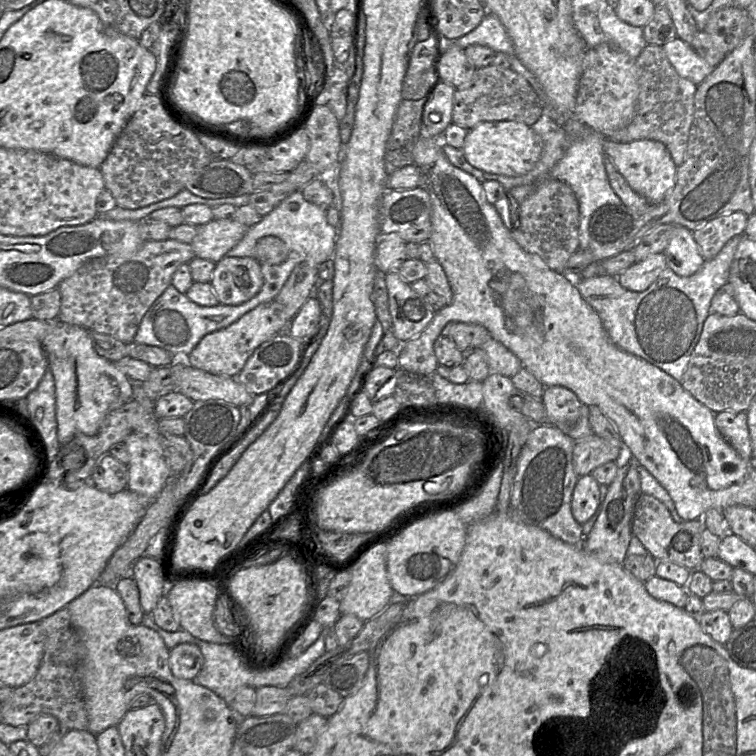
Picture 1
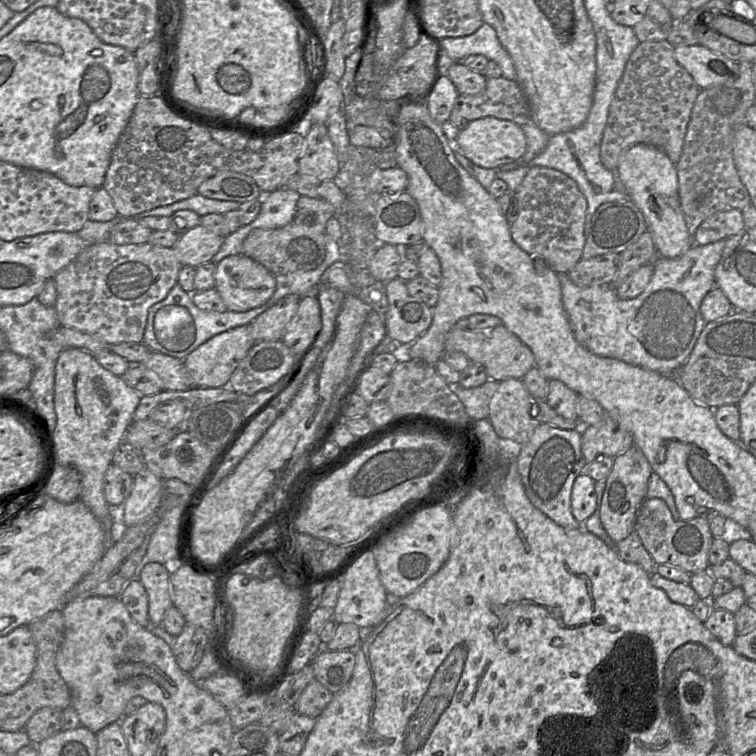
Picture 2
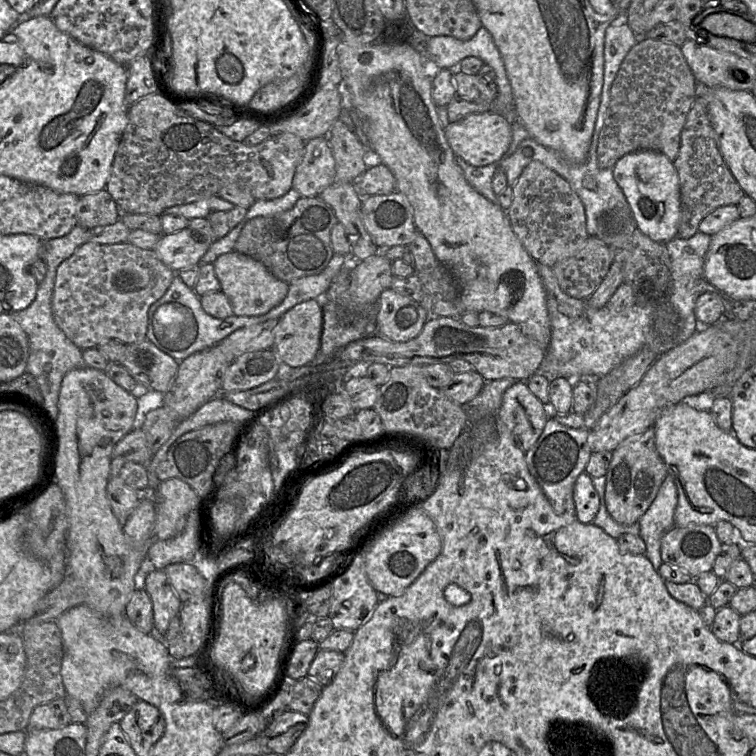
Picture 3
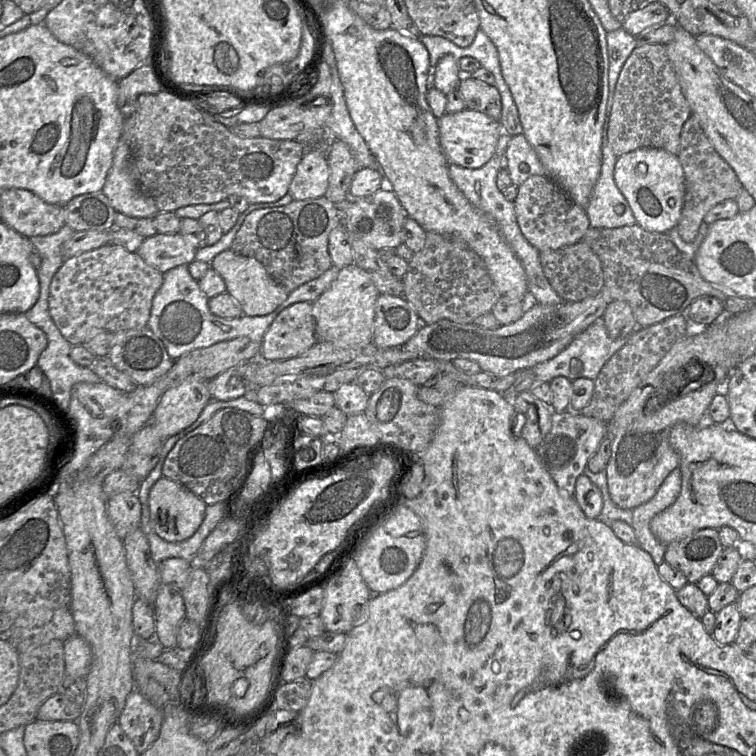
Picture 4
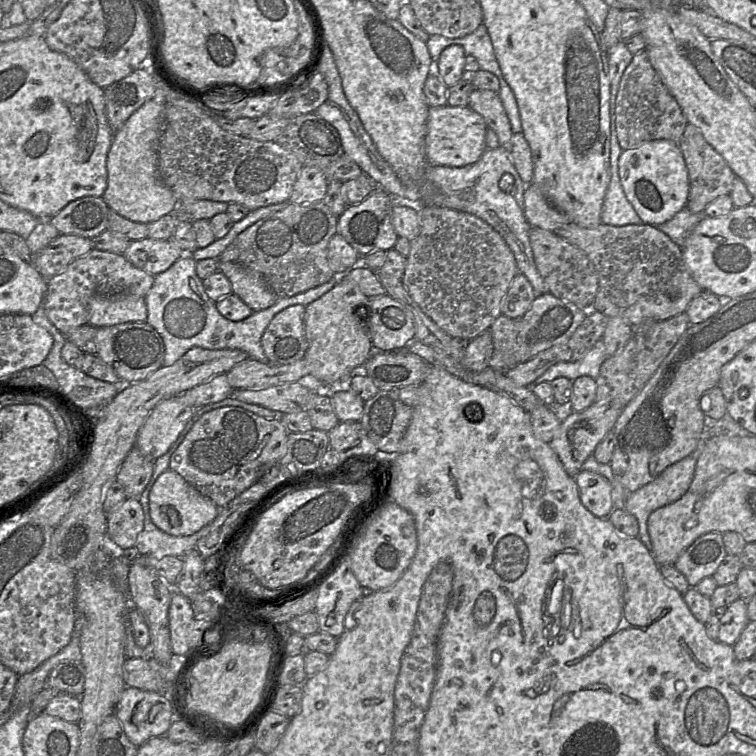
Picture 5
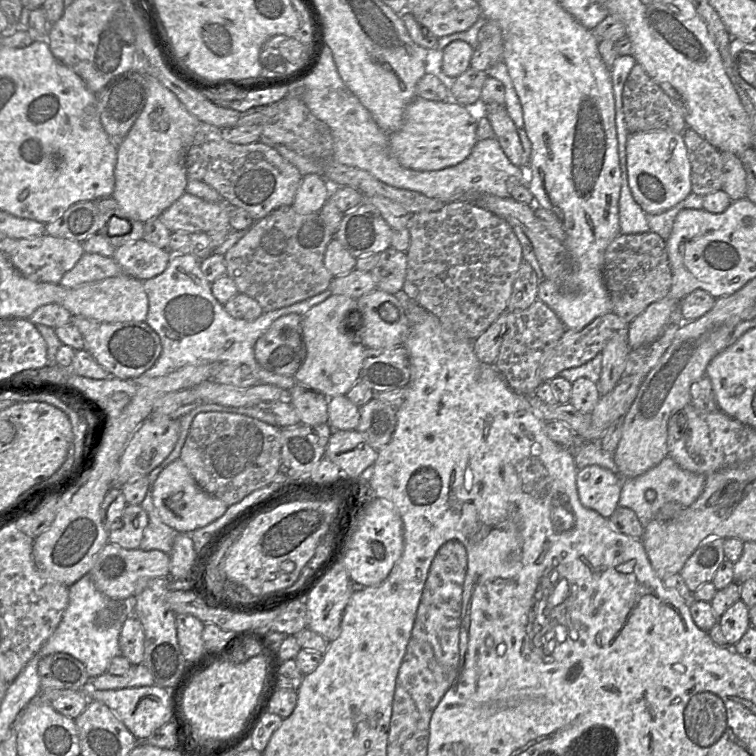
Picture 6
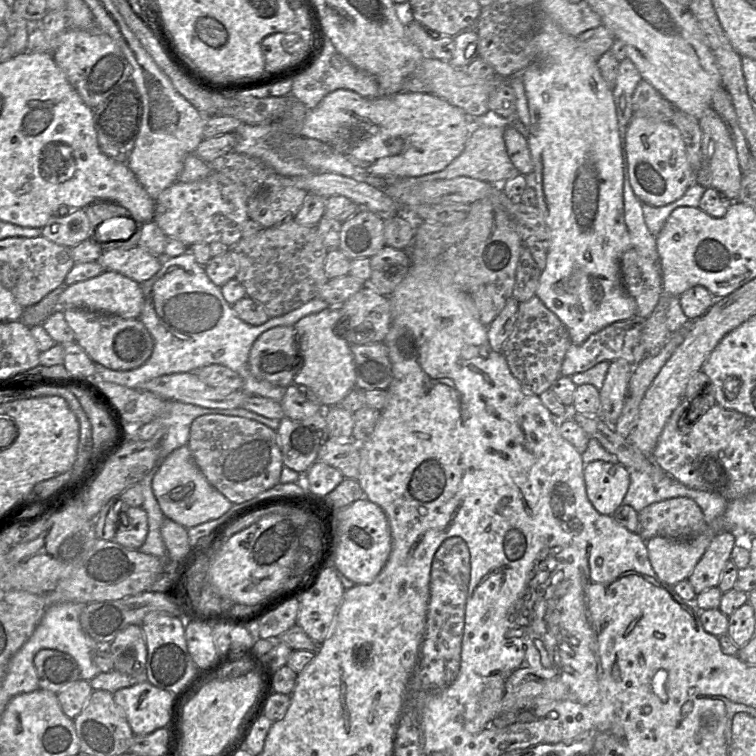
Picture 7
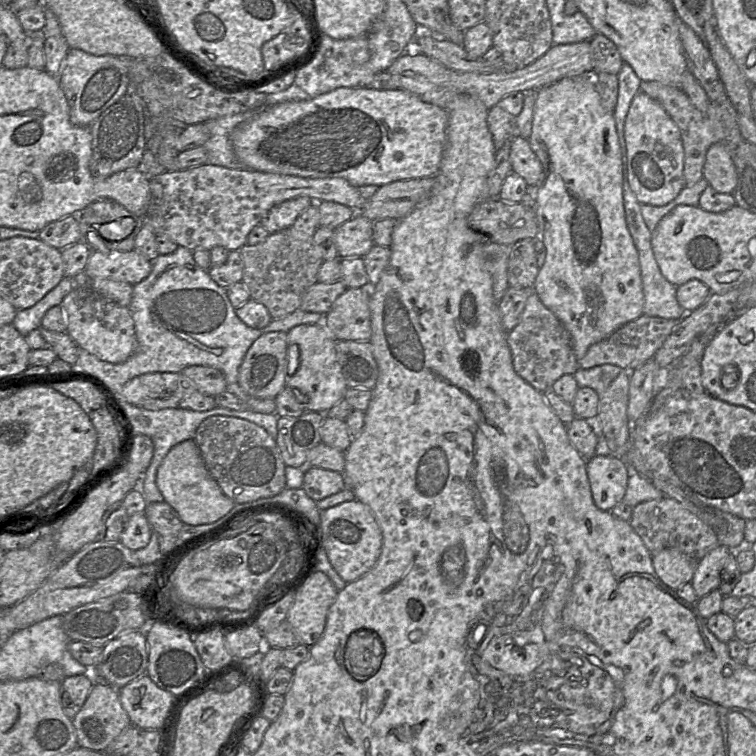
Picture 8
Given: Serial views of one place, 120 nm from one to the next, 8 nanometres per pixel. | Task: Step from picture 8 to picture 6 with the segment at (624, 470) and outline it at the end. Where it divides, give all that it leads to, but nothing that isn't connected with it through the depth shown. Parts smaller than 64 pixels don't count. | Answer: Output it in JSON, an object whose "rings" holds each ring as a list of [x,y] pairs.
{"rings":[[[589,465],[578,470],[576,477],[581,504],[609,518],[615,509],[622,490],[622,477],[598,465]]]}

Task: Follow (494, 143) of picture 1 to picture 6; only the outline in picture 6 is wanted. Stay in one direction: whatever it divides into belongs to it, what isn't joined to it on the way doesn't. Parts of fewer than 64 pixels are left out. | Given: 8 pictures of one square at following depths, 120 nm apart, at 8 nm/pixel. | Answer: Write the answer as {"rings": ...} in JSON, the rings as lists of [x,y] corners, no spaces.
{"rings":[[[416,97],[406,108],[401,128],[389,134],[391,153],[400,164],[417,171],[440,170],[465,160],[477,142],[477,119],[452,99],[431,101]]]}

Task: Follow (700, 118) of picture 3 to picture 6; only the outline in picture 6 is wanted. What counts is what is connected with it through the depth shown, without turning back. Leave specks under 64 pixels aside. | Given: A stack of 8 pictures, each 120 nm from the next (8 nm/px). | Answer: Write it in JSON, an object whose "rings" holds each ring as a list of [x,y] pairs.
{"rings":[[[691,128],[683,132],[683,139],[691,165],[691,192],[704,197],[722,190],[724,164],[721,152]]]}

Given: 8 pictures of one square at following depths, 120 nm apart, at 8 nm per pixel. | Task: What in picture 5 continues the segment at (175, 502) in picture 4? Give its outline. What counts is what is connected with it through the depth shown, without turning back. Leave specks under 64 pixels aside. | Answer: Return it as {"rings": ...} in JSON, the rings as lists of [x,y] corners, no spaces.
{"rings":[[[172,469],[164,471],[154,483],[149,495],[149,508],[152,522],[172,536],[196,533],[212,523],[218,515],[218,506]]]}

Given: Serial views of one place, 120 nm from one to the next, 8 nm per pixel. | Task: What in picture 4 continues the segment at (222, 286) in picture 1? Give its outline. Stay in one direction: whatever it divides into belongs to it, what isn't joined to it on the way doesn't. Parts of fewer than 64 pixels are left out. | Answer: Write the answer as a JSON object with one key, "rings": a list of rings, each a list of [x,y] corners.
{"rings":[[[230,249],[216,255],[210,262],[210,267],[223,278],[226,292],[234,298],[243,314],[247,316],[270,314],[287,299],[290,293],[270,276],[259,261],[237,254]]]}

